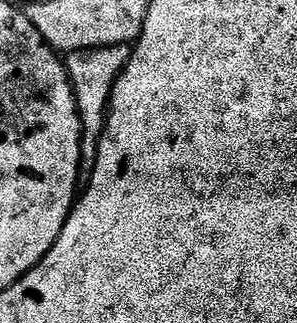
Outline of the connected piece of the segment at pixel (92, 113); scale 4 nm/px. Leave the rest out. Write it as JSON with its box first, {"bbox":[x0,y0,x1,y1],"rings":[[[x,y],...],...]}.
{"bbox":[64,44,133,174],"rings":[[[129,44],[90,48],[84,52],[71,52],[64,60],[66,70],[73,86],[77,110],[81,118],[81,170],[84,174],[91,173],[98,158],[99,142],[106,128],[111,92],[118,76],[131,60],[133,47]]]}

